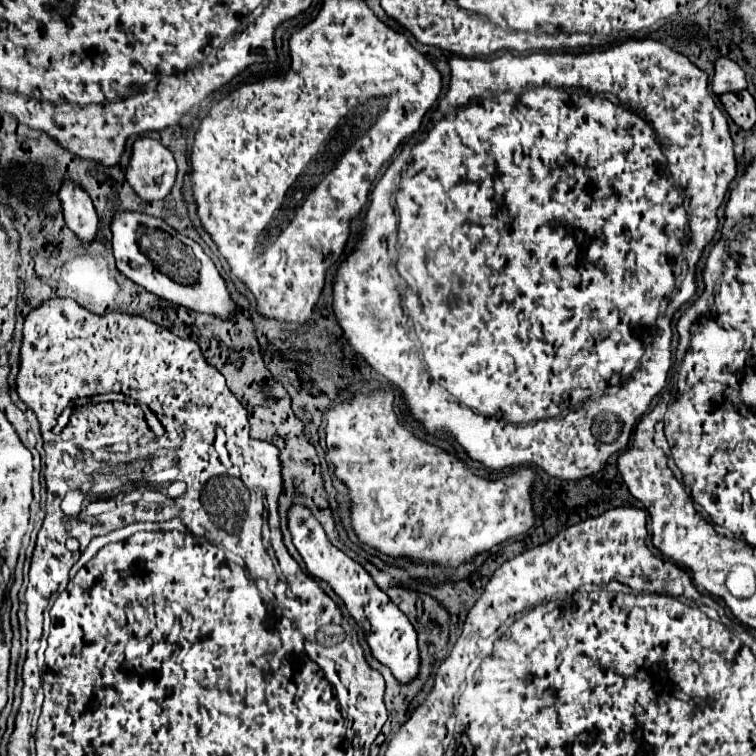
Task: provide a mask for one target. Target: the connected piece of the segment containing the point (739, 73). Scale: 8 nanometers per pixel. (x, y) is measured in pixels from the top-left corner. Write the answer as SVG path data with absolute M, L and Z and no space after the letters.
M719 58L715 62L715 76L711 82L711 90L721 96L727 92L739 92L747 88L745 72L729 58Z

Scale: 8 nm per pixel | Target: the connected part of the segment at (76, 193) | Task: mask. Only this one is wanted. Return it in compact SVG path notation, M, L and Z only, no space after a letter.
M65 182L61 186L59 200L63 204L65 222L71 228L71 232L75 232L75 236L81 242L93 242L97 236L99 218L87 192L75 186L73 182Z

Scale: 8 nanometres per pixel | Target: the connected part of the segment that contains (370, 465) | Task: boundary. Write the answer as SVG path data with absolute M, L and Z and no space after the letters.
M393 392L355 396L353 400L331 408L325 426L325 452L337 478L341 478L351 490L353 530L357 532L359 542L369 544L387 556L407 556L415 562L433 562L445 568L459 566L475 554L527 532L535 522L529 498L531 482L535 478L531 468L521 468L519 472L495 482L475 476L455 456L415 438L399 424L393 412Z

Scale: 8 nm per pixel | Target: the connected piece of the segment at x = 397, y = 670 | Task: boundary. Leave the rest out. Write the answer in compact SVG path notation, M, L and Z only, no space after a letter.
M303 506L291 508L289 530L293 536L295 548L299 550L299 554L303 556L307 564L307 570L333 588L333 592L345 602L349 616L361 626L365 640L371 648L371 656L377 662L389 666L395 680L401 686L411 684L419 676L421 656L419 656L419 646L417 646L417 634L411 622L407 620L407 616L391 602L391 598L387 598L387 594L383 594L383 590L379 590L379 586L375 586L373 578L359 562L343 554L339 548L335 548L327 540L327 534L323 532L321 524L311 516L307 508Z

